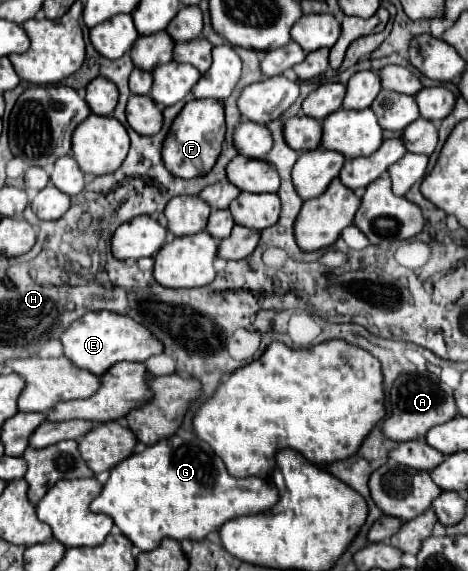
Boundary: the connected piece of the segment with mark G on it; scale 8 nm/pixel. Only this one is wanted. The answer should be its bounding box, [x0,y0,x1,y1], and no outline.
[89,435,279,551]

